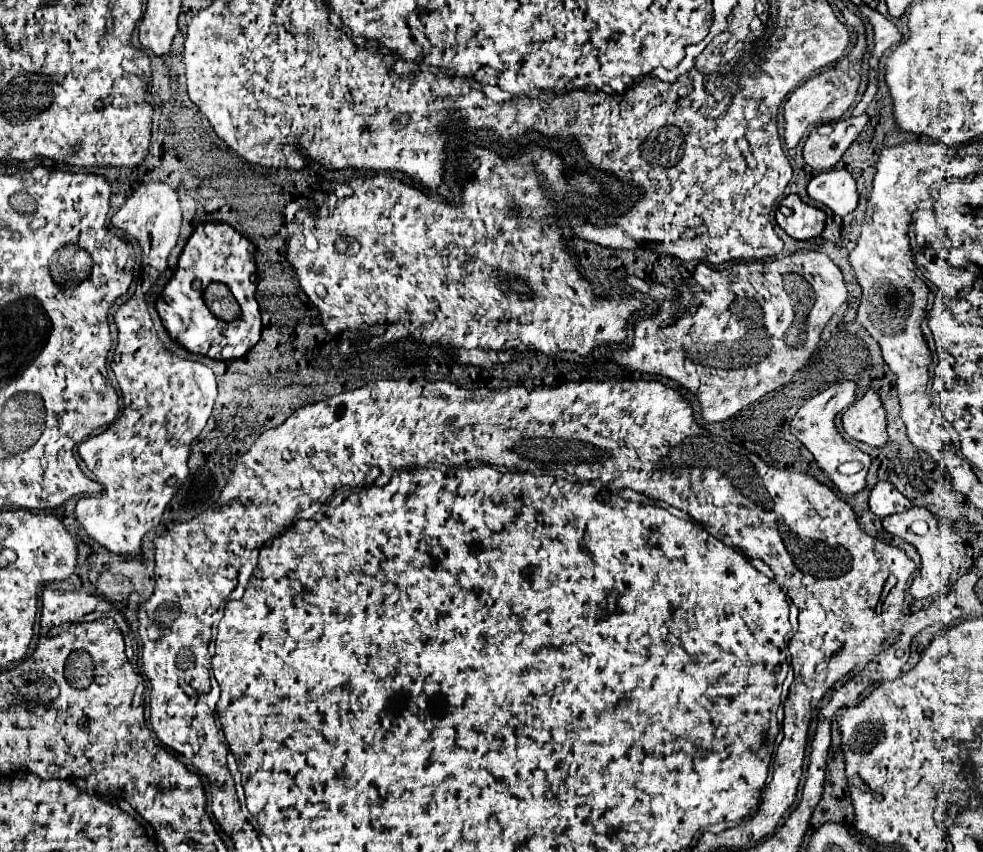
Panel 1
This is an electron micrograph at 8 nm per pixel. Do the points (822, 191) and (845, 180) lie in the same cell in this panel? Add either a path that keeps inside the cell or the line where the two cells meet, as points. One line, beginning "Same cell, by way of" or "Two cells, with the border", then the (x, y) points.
Same cell, by way of (833, 185)

